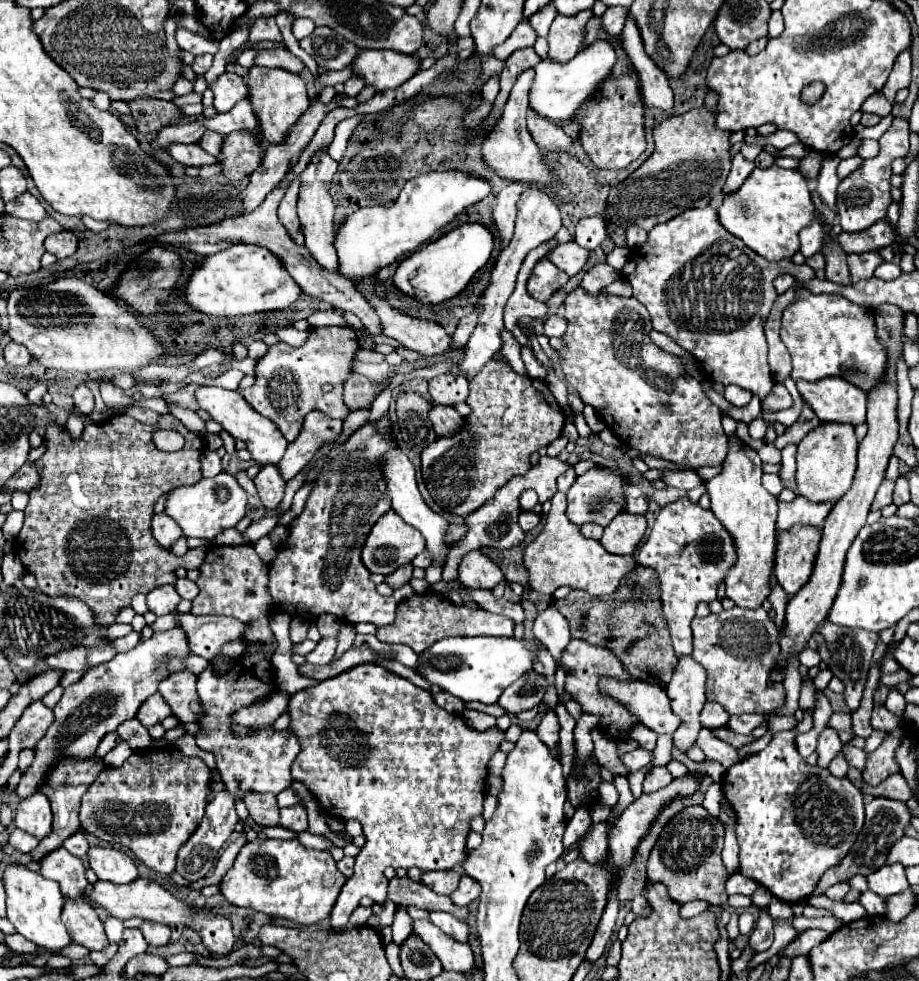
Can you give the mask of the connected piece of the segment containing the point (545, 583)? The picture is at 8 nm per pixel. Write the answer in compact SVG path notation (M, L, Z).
M557 492L551 498L551 510L547 514L547 522L543 532L525 548L525 566L529 570L533 590L551 596L559 586L571 586L589 592L591 596L613 594L621 580L629 576L635 568L633 556L617 556L609 554L597 540L589 540L579 532L579 526L569 522L565 516L567 496Z

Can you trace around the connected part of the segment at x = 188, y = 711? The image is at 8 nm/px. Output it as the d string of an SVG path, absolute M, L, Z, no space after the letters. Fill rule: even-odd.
M179 670L163 678L159 684L159 692L169 702L173 716L177 716L181 722L197 722L203 714L195 680L197 676L191 670Z

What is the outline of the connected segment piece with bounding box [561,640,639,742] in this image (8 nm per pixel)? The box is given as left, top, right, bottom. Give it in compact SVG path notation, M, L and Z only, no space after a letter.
M571 640L569 646L563 652L561 658L563 666L567 668L567 680L565 680L565 692L581 704L583 712L587 714L595 714L599 718L599 728L609 734L611 740L627 740L629 732L633 726L637 726L637 718L633 718L633 714L629 714L629 710L625 710L625 706L621 706L621 702L617 702L615 698L609 698L607 694L601 692L599 686L599 678L615 678L615 680L631 680L631 674L625 670L623 662L611 652L605 650L603 646L593 646L589 642L583 640Z

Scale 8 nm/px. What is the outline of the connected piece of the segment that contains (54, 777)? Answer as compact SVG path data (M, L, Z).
M95 758L89 760L61 760L47 776L47 784L41 786L41 792L51 800L51 808L53 808L53 830L49 832L49 836L45 836L39 846L29 854L33 862L39 862L45 854L53 852L57 846L61 846L71 834L79 832L79 804L81 804L81 796L85 794L85 790L93 784L93 780L99 776L99 772L103 770L103 762L97 762Z

